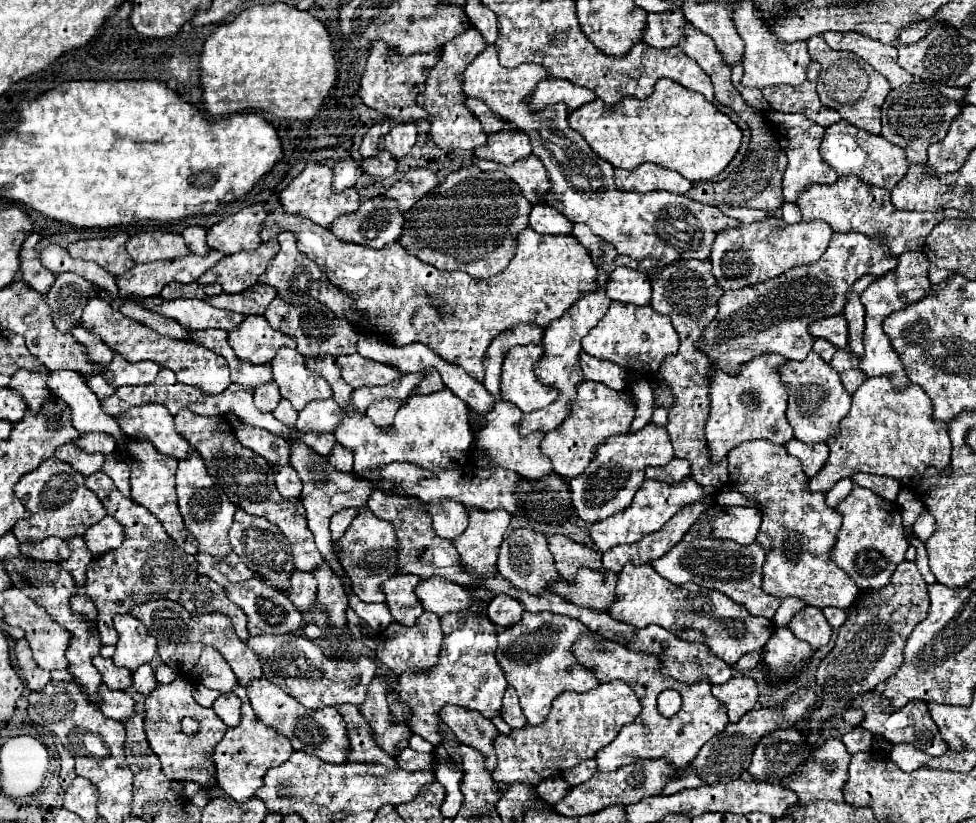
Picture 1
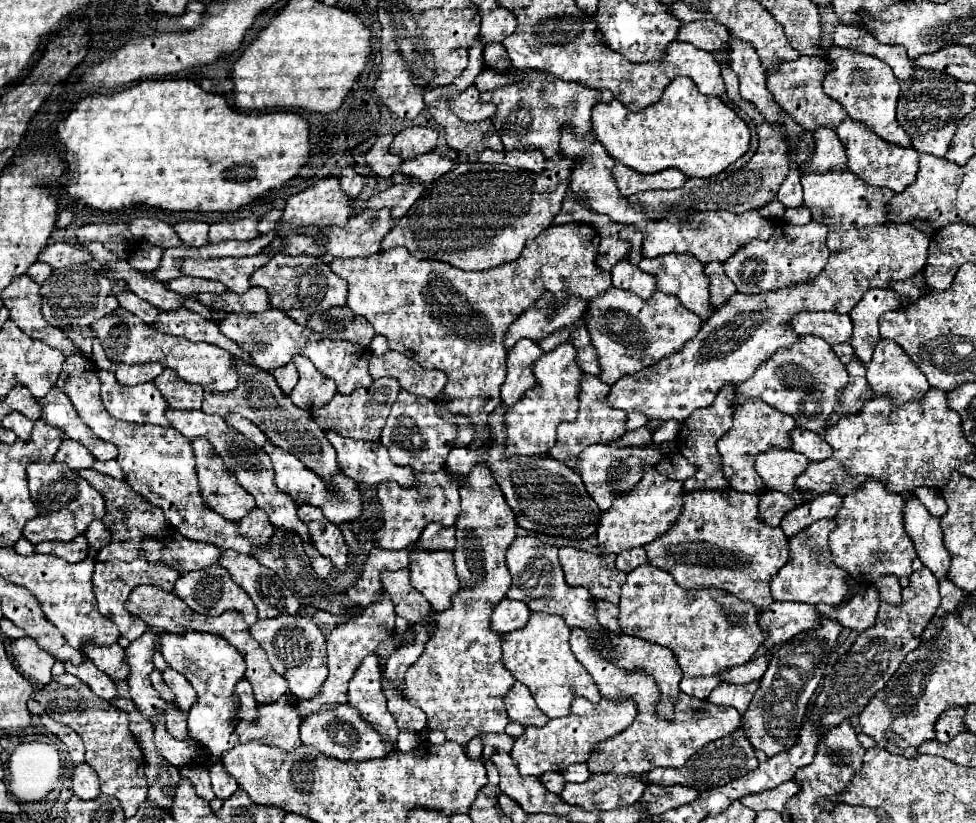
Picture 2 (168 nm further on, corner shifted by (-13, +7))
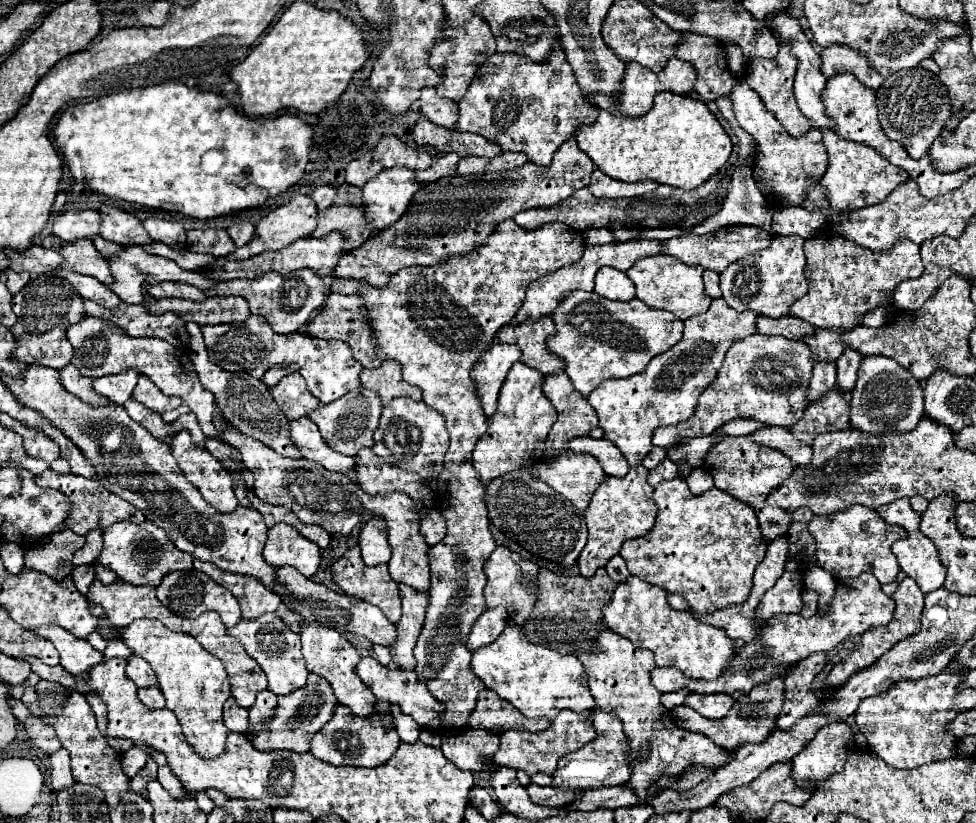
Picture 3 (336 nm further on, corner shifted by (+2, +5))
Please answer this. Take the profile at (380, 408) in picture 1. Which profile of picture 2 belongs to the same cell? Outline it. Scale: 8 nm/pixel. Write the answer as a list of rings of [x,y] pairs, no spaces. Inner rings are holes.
[[[401,390],[381,432],[381,442],[389,450],[389,456],[395,464],[411,466],[419,472],[437,472],[443,468],[455,436],[455,426],[439,418],[433,400],[419,398],[407,390]]]

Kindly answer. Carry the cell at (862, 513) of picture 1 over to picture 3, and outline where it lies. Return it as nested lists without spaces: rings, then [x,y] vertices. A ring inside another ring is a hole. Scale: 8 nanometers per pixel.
[[[852,506],[846,512],[836,512],[832,516],[814,516],[808,524],[810,534],[816,540],[816,564],[830,572],[836,580],[856,578],[862,572],[872,572],[880,584],[894,582],[900,566],[892,554],[892,544],[906,536],[904,528],[886,524],[880,514],[866,506]]]

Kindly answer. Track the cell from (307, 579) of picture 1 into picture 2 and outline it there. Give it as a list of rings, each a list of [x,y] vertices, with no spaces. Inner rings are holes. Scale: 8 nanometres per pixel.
[[[305,544],[305,552],[309,554],[309,560],[311,560],[313,570],[315,570],[321,578],[327,578],[327,576],[331,574],[331,570],[333,570],[333,564],[329,562],[329,558],[317,554],[317,548],[315,548],[315,546],[309,546],[309,544]]]

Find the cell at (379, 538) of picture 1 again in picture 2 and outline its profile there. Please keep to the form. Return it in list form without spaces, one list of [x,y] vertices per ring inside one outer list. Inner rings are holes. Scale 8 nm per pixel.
[[[381,592],[379,602],[373,602],[371,606],[367,606],[367,610],[363,610],[357,618],[349,620],[347,624],[335,626],[333,632],[327,636],[327,668],[329,668],[329,676],[327,676],[321,692],[315,698],[299,702],[299,714],[307,716],[309,712],[331,710],[331,708],[335,708],[339,704],[345,704],[347,702],[347,684],[353,678],[355,670],[359,668],[359,664],[363,662],[363,658],[367,654],[375,652],[379,642],[383,642],[385,638],[389,638],[393,634],[393,630],[395,630],[395,610],[393,610],[391,598],[387,598],[387,592]]]

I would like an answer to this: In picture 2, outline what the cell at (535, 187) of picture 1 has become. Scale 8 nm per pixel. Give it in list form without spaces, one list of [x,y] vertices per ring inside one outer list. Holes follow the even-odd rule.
[[[485,150],[479,156],[481,162],[497,162],[497,164],[507,164],[513,168],[521,168],[521,170],[531,170],[531,172],[541,172],[547,164],[547,158],[543,156],[541,150],[531,150],[531,152],[493,152],[493,150]]]

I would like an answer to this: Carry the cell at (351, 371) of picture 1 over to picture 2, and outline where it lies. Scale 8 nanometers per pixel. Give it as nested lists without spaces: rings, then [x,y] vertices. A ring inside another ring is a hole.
[[[387,352],[385,356],[373,356],[369,360],[369,374],[373,378],[393,376],[401,382],[401,388],[415,394],[425,396],[429,400],[437,398],[447,384],[447,374],[441,370],[427,370],[419,366],[415,360],[399,352]]]

